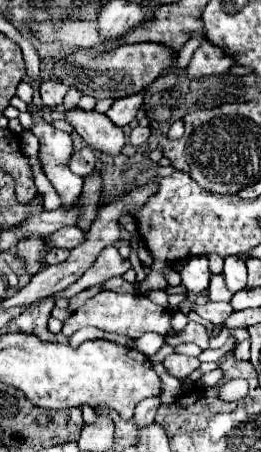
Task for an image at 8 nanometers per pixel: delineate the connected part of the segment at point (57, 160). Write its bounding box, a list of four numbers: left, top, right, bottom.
[31,111,83,209]

